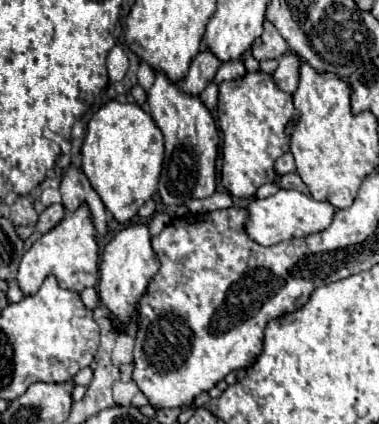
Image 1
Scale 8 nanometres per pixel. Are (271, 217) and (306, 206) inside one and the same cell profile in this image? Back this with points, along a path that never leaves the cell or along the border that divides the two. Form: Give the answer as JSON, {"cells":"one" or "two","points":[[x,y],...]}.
{"cells":"one","points":[[289,204]]}

